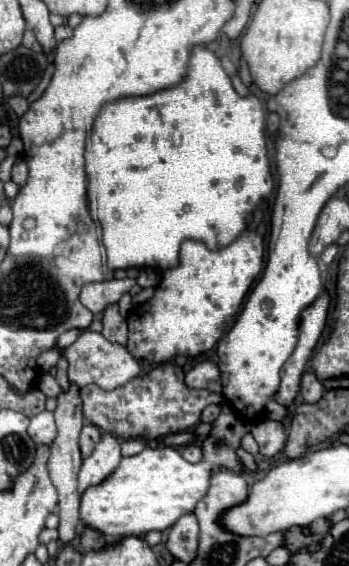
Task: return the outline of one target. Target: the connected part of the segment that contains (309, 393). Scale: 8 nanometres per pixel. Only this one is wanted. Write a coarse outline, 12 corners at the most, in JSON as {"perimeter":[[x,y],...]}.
{"perimeter":[[313,371],[303,373],[301,397],[317,403],[323,395],[323,385]]}

